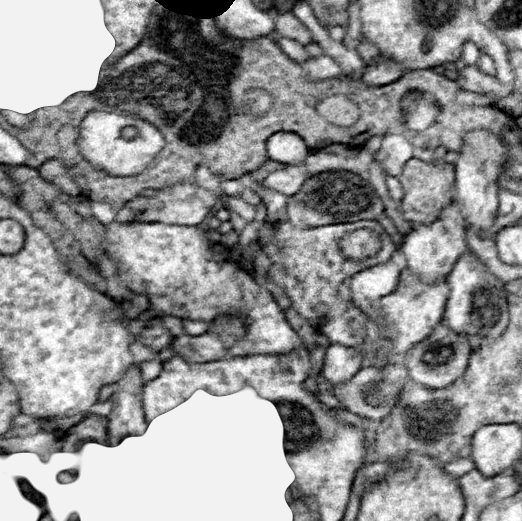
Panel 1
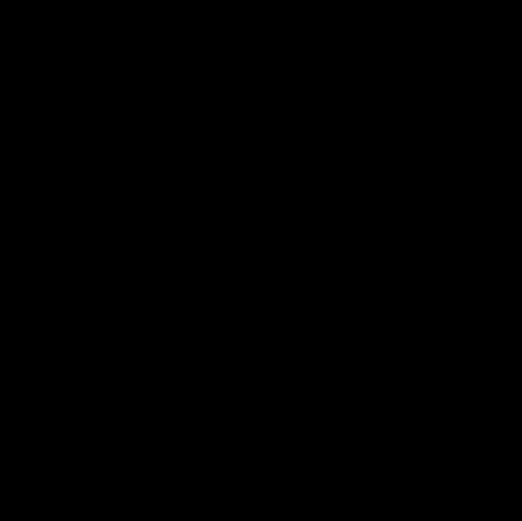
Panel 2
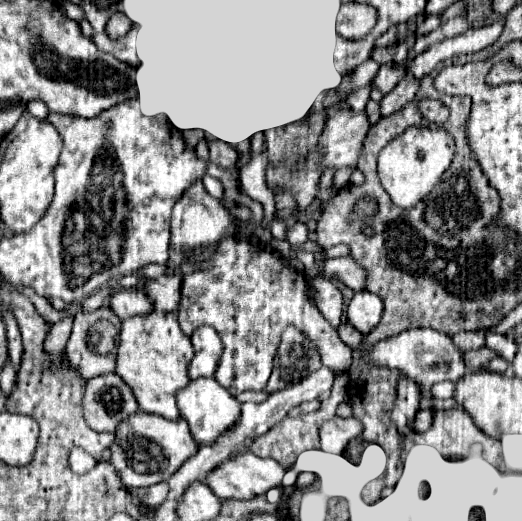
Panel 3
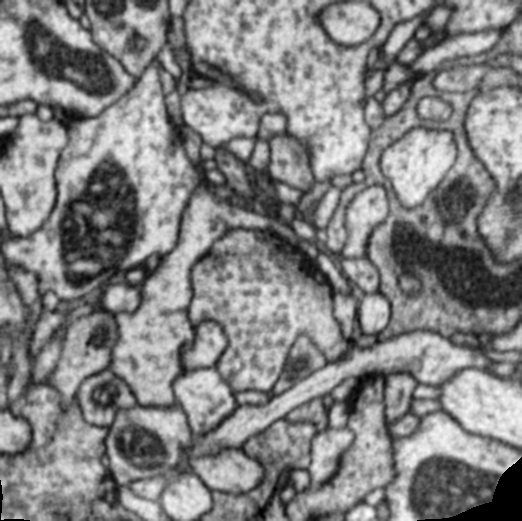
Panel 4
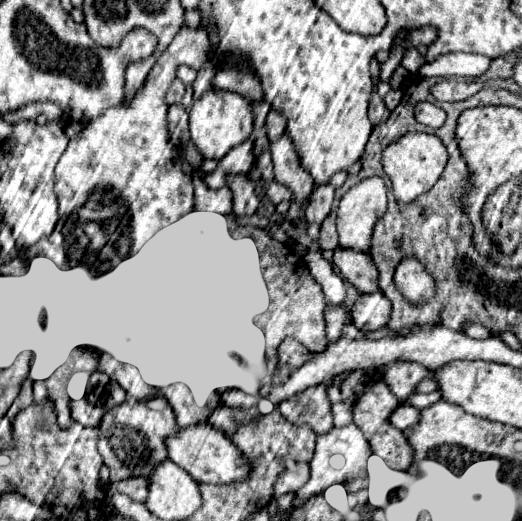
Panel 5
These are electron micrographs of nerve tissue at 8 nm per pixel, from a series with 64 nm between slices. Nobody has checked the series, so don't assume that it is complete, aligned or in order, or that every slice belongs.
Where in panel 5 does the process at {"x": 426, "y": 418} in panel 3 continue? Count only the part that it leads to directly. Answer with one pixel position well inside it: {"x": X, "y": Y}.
{"x": 406, "y": 416}

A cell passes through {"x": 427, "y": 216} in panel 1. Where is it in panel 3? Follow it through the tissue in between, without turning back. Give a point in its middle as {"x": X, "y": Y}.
{"x": 289, "y": 440}

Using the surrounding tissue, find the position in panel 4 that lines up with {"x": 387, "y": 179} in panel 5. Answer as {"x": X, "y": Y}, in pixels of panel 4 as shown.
{"x": 390, "y": 183}

